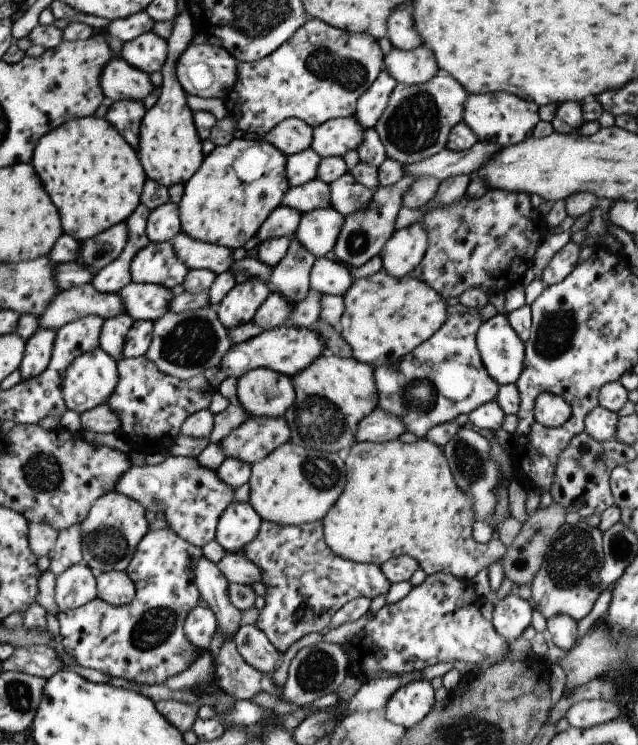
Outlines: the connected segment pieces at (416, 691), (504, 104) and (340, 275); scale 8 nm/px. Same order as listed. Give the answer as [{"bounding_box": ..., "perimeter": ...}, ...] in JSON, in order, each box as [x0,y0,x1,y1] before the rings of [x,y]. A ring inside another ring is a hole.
[{"bounding_box":[384,679,434,729],"perimeter":[[[417,679],[395,689],[384,704],[389,722],[408,729],[417,724],[433,706],[434,688],[429,681]]]},{"bounding_box":[462,93,538,147],"perimeter":[[[485,93],[480,95],[467,95],[464,102],[462,120],[481,142],[492,142],[500,147],[507,147],[523,142],[531,137],[533,126],[537,124],[538,106],[532,102],[525,102],[515,98],[512,94]]]},{"bounding_box":[308,256,353,296],"perimeter":[[[331,256],[316,259],[308,274],[309,288],[321,295],[342,296],[353,281],[349,267]]]}]

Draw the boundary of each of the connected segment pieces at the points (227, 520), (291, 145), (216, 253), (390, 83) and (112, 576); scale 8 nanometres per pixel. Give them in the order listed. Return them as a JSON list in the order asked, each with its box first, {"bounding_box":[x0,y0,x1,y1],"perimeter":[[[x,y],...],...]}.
[{"bounding_box":[215,501,261,553],"perimeter":[[[231,501],[219,515],[215,542],[227,553],[237,553],[251,542],[259,530],[261,519],[247,503]]]},{"bounding_box":[262,117,312,156],"perimeter":[[[289,117],[278,122],[262,138],[287,156],[310,148],[312,128],[298,118]]]},{"bounding_box":[171,233,235,274],"perimeter":[[[177,233],[171,240],[177,258],[189,269],[203,269],[213,274],[229,271],[235,262],[229,247],[203,242],[185,233]]]},{"bounding_box":[353,68,396,129],"perimeter":[[[382,68],[371,86],[357,99],[353,118],[364,129],[373,127],[377,122],[396,84],[396,80]]]},{"bounding_box":[95,571,134,606],"perimeter":[[[105,571],[95,577],[96,596],[103,602],[119,606],[131,602],[134,584],[128,571]]]}]

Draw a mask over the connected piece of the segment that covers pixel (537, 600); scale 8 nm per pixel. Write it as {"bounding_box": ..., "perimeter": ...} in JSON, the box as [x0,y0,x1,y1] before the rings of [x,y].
{"bounding_box":[530,520,603,622],"perimeter":[[[586,520],[576,523],[563,523],[547,544],[543,560],[530,582],[530,596],[533,602],[532,610],[537,610],[545,620],[555,615],[567,615],[575,622],[589,614],[593,602],[602,591],[598,581],[598,570],[603,564],[602,534],[597,527],[590,526]]]}

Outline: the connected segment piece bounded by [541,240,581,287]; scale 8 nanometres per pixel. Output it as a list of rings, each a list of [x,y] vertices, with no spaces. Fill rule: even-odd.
[[[569,240],[551,257],[541,274],[544,286],[561,282],[577,266],[580,248],[579,244]]]

